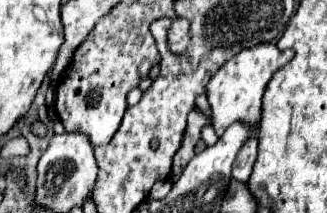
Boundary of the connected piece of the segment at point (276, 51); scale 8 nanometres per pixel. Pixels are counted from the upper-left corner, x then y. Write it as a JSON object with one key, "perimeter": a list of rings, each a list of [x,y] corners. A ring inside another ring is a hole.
{"perimeter":[[[262,42],[258,46],[240,50],[234,58],[230,58],[218,72],[212,76],[212,80],[206,86],[210,110],[212,110],[212,126],[218,136],[224,134],[224,130],[236,122],[248,122],[256,124],[260,120],[260,106],[262,106],[262,94],[272,78],[272,74],[290,62],[294,58],[292,50],[280,50],[274,42]]]}

